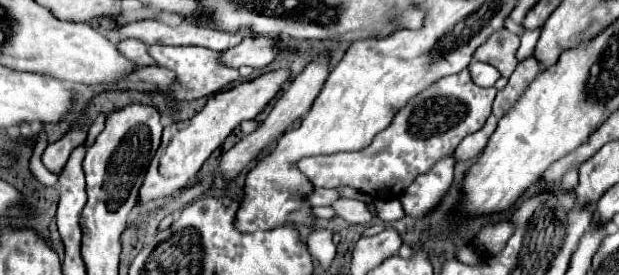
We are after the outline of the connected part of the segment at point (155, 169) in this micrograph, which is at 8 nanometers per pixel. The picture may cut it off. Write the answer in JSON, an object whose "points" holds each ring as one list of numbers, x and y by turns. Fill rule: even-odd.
{"points":[[271,70,261,76,257,76,251,82,241,82,239,86,219,92,207,100,201,112,197,112,191,120,185,122,173,122,163,130,163,142,157,150,157,156,153,156,145,182,139,190,139,202,151,202,157,198,171,196,173,192,187,186,187,182,199,172,201,164,211,156,215,148,223,144,223,140,239,126,243,120,253,120,283,88,285,82,289,82,291,72,289,70],[171,138,171,140,165,140],[181,152,181,154,177,154]]}

